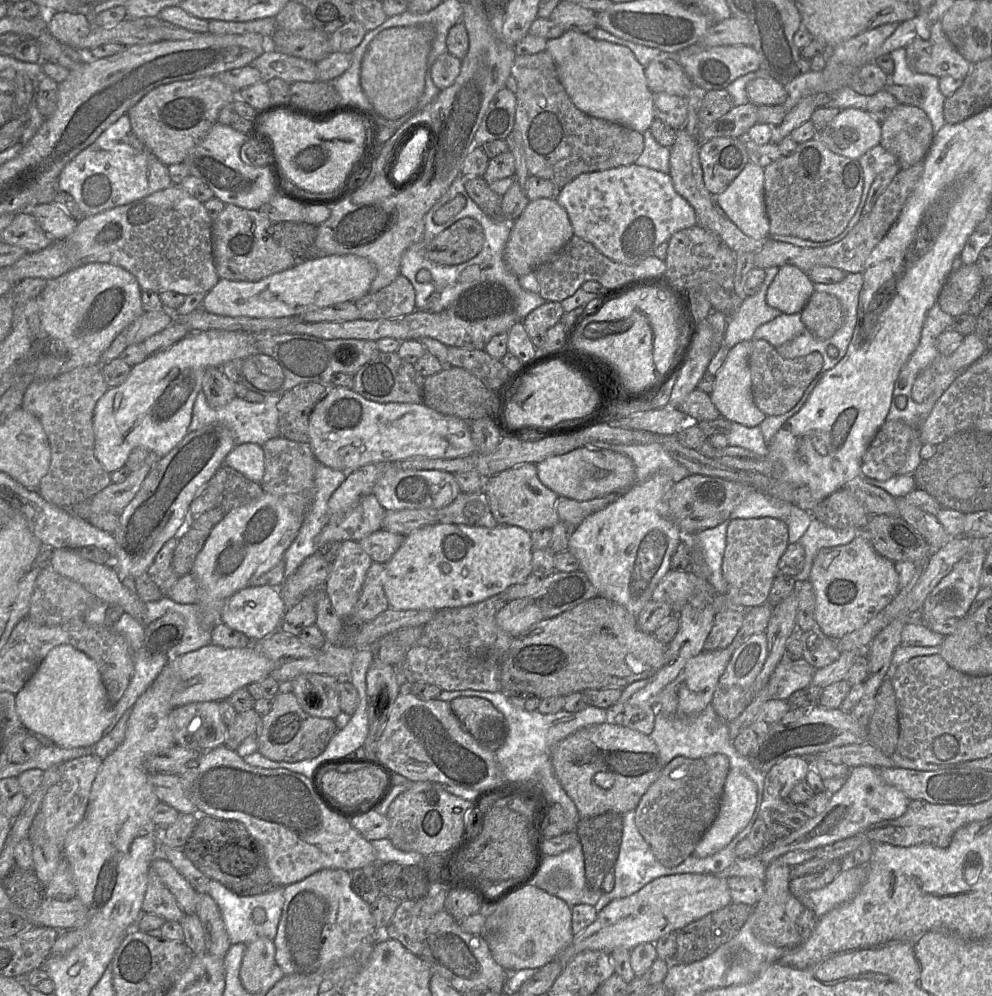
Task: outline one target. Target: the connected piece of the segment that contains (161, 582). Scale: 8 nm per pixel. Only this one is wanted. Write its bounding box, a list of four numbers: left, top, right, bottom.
[146,538,180,596]

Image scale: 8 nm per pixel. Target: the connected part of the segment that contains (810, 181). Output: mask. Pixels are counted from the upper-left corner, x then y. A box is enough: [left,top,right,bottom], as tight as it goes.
[764,138,864,242]

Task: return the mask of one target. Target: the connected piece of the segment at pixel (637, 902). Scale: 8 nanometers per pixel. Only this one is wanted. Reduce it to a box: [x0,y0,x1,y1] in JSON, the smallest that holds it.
[555,874,732,964]

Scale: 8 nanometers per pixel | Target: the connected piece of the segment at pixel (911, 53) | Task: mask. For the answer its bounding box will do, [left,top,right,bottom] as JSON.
[905,21,972,78]

